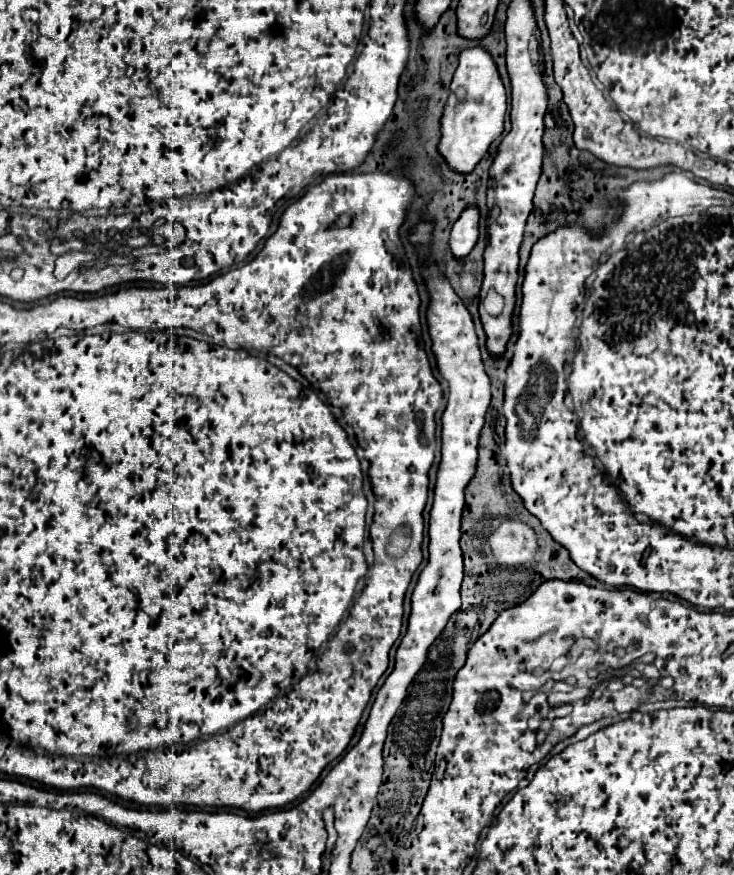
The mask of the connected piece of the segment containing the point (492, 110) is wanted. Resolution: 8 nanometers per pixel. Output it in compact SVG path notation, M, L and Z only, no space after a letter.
M472 46L462 50L458 60L460 62L450 86L450 98L442 116L442 138L438 150L452 170L468 174L504 130L506 90L500 80L494 56L484 46Z

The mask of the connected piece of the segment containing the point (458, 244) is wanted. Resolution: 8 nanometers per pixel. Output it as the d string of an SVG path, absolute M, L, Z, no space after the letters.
M476 204L464 208L460 218L456 220L450 234L450 250L456 258L464 258L474 248L478 240L478 222L480 222L480 210Z

